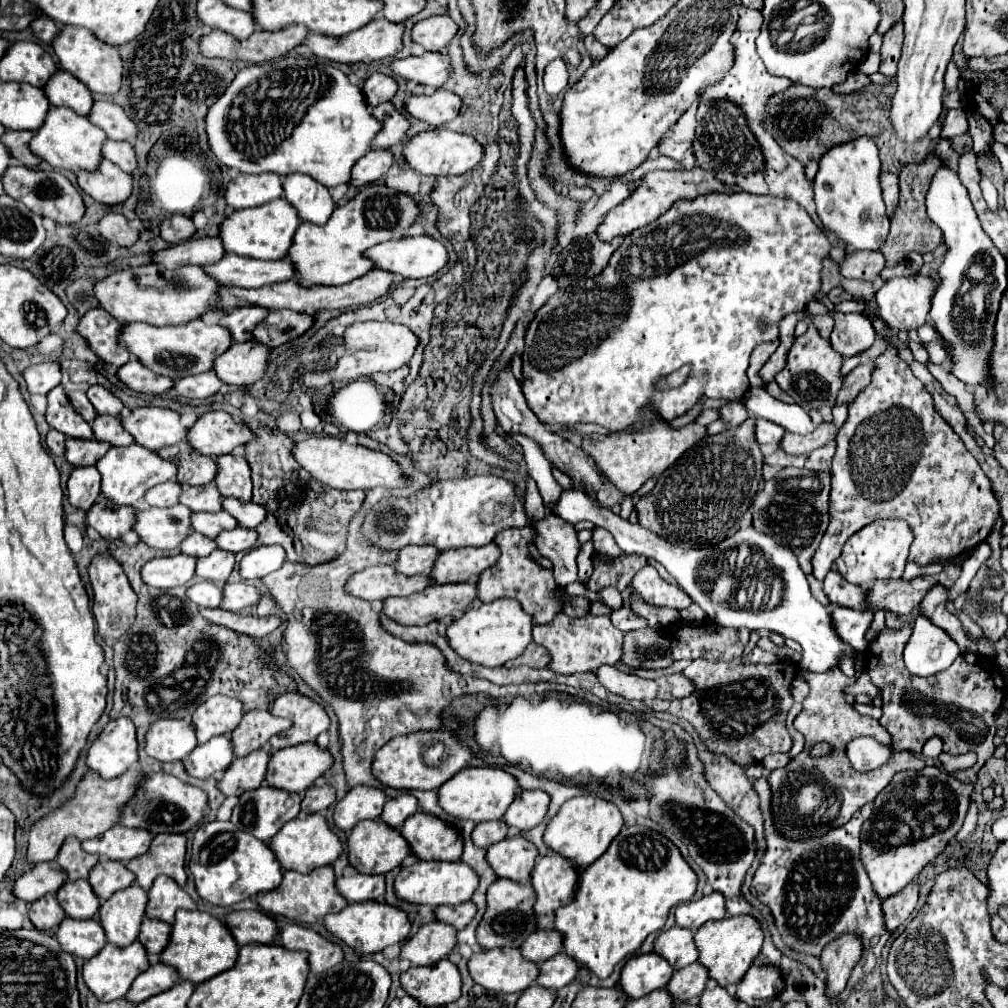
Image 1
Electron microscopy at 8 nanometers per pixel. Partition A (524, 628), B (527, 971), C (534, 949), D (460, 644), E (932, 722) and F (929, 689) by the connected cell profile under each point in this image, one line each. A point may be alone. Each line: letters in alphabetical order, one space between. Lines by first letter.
A D
B
C
E F

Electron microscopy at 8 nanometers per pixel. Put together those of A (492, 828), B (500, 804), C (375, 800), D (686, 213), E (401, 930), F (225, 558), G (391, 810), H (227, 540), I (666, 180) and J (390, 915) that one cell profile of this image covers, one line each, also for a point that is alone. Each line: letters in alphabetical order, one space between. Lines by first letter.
A
B
C
D
E J
F
G
H
I

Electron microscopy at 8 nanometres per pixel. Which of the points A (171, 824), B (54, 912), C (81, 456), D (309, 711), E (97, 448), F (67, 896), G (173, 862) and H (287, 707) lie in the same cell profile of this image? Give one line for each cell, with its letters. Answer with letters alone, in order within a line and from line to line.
A
B
C E
D H
F
G

